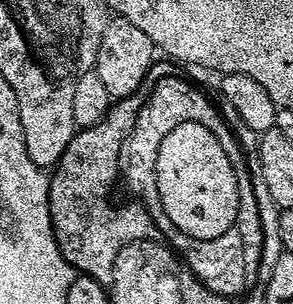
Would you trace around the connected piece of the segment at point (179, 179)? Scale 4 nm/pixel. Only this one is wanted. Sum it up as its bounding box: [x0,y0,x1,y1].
[156,121,238,239]

